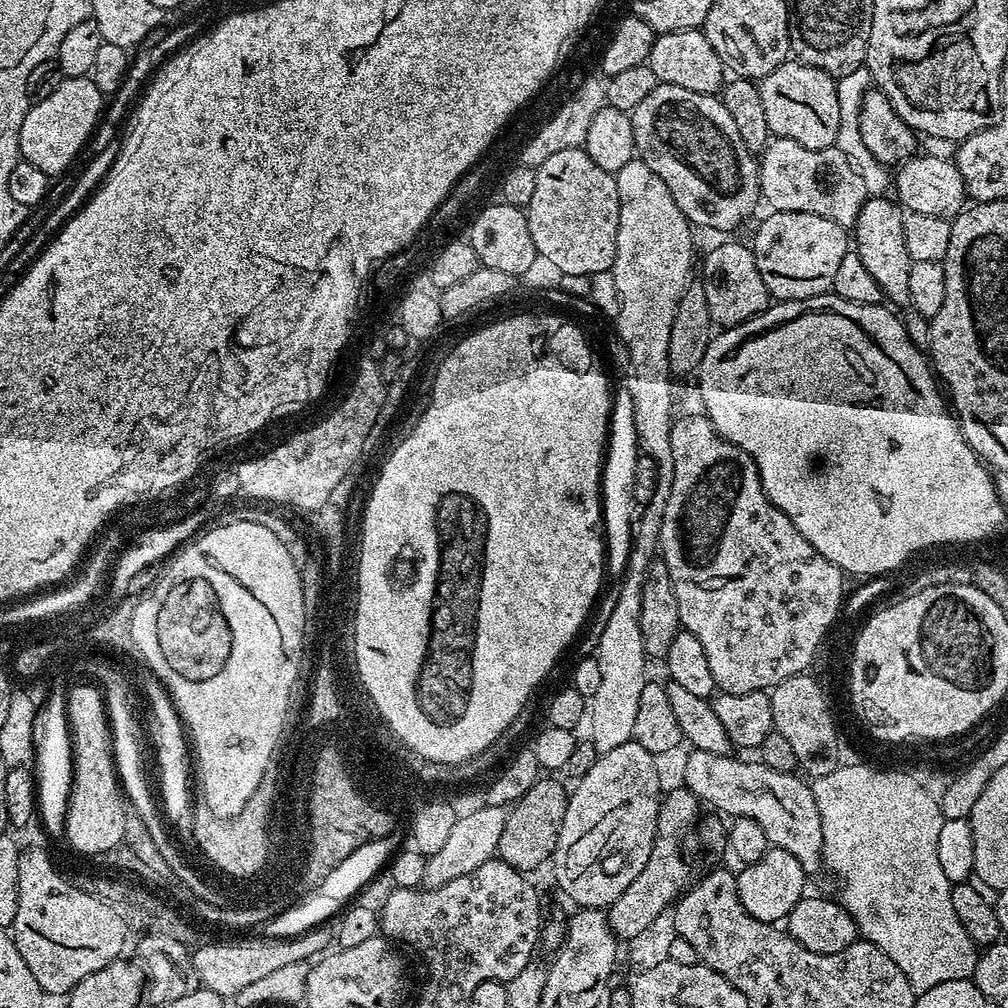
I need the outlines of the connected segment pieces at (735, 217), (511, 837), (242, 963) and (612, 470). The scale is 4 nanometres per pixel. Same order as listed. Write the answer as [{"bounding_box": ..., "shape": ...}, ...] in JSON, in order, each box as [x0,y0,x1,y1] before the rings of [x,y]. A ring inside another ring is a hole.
[{"bounding_box":[630,83,761,232],"shape":[[[657,83],[656,88],[650,90],[650,94],[646,94],[646,98],[642,98],[642,102],[638,102],[638,106],[630,115],[636,143],[635,155],[644,160],[646,166],[650,166],[650,170],[654,170],[654,174],[658,174],[658,178],[662,178],[662,182],[666,182],[666,190],[670,190],[678,210],[682,210],[689,225],[695,226],[697,229],[699,229],[698,227],[713,228],[716,232],[728,232],[731,228],[738,227],[755,210],[756,203],[758,205],[761,203],[760,166],[757,157],[742,142],[742,136],[738,134],[738,126],[734,126],[734,118],[730,118],[730,110],[726,110],[723,99],[717,98],[715,95],[703,96],[694,90],[682,90],[682,86]]]},{"bounding_box":[498,778,569,874],"shape":[[[538,778],[522,798],[508,808],[508,817],[502,826],[502,838],[498,838],[498,856],[519,872],[532,874],[539,864],[548,864],[556,850],[558,834],[562,830],[562,818],[566,818],[569,789],[556,780]]]},{"bounding_box":[192,930,329,998],"shape":[[[324,930],[308,931],[301,936],[292,937],[266,937],[257,934],[249,940],[220,940],[217,944],[204,944],[192,952],[192,961],[203,987],[214,990],[214,994],[219,996],[233,998],[246,986],[273,973],[274,970],[281,969],[282,966],[308,962],[319,957],[329,944],[327,931]]]},{"bounding_box":[601,386,640,576],"shape":[[[626,386],[620,387],[620,390],[613,393],[612,403],[610,406],[609,415],[609,430],[608,439],[605,443],[605,457],[601,463],[601,525],[602,534],[605,541],[605,565],[609,575],[617,574],[617,576],[623,575],[628,565],[629,552],[632,549],[632,521],[634,519],[634,508],[632,512],[632,496],[634,494],[634,478],[636,476],[636,470],[638,468],[638,458],[640,459],[639,444],[637,442],[637,431],[634,429],[634,414],[633,414],[633,399],[630,398],[630,392]]]}]

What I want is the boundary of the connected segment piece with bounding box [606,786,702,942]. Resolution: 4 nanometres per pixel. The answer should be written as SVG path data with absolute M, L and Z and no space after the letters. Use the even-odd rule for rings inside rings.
M677 786L663 793L656 819L654 842L650 846L650 858L646 858L646 866L642 866L638 878L634 878L634 882L630 882L630 886L626 886L626 890L622 890L622 894L618 894L616 901L606 909L608 925L617 941L635 942L652 930L648 928L654 927L656 919L673 907L674 901L689 883L683 844L691 832L693 835L694 825L701 819L700 808L702 809L701 801L696 799L689 788Z

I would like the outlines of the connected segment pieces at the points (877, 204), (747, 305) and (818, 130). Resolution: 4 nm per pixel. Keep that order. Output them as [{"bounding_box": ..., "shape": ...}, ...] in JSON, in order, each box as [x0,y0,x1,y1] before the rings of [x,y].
[{"bounding_box":[854,196,911,307],"shape":[[[888,196],[867,197],[854,225],[854,248],[866,270],[873,275],[885,299],[895,307],[910,306],[909,266],[911,260],[903,237],[904,212],[901,205]]]},{"bounding_box":[698,243,770,326],"shape":[[[747,243],[716,244],[704,256],[704,265],[699,265],[698,283],[706,294],[706,306],[710,306],[713,325],[731,326],[754,318],[770,307],[770,297],[762,274],[754,262],[754,254]]]},{"bounding_box":[759,62,840,150],"shape":[[[785,62],[759,81],[766,126],[773,137],[790,138],[806,150],[822,150],[837,143],[840,126],[837,81],[828,72],[809,64]]]}]

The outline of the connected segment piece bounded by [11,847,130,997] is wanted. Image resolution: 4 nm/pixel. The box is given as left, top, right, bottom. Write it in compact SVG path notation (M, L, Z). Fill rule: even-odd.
M27 848L21 851L18 858L18 914L14 918L11 931L16 938L22 958L26 958L26 966L30 966L30 974L38 982L41 993L63 997L71 992L73 986L82 982L90 974L102 970L113 960L121 959L124 939L130 936L130 929L109 904L86 894L76 888L71 879L67 880L52 865L48 852L44 848Z

